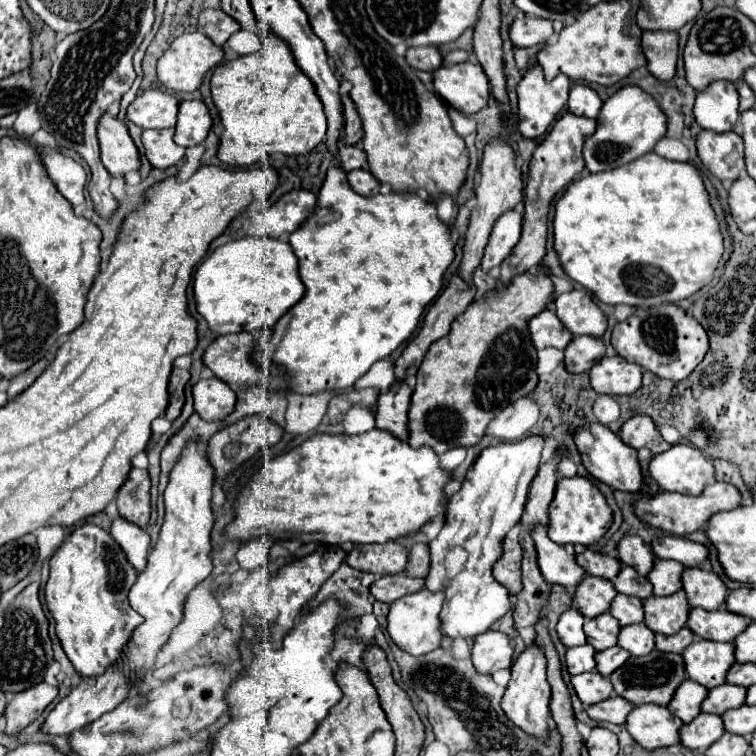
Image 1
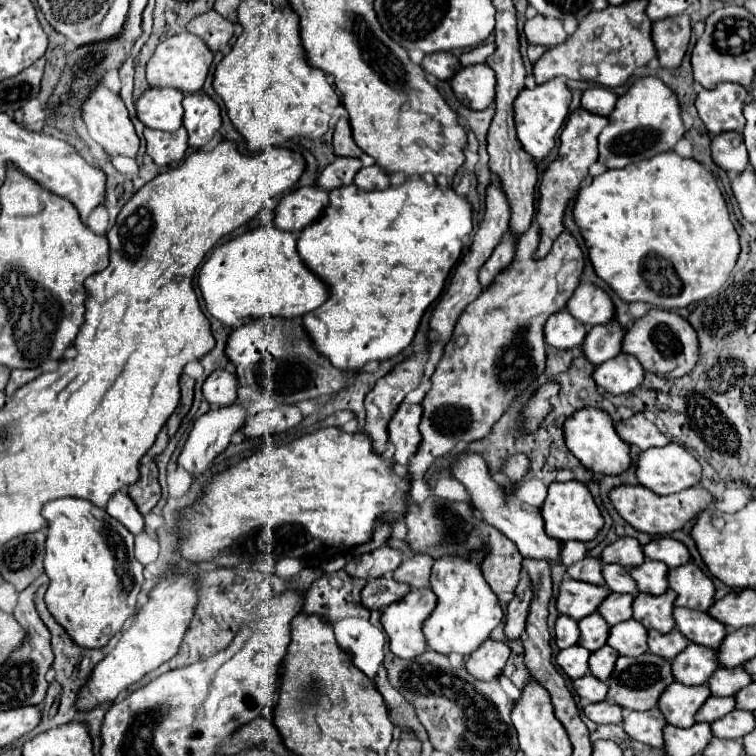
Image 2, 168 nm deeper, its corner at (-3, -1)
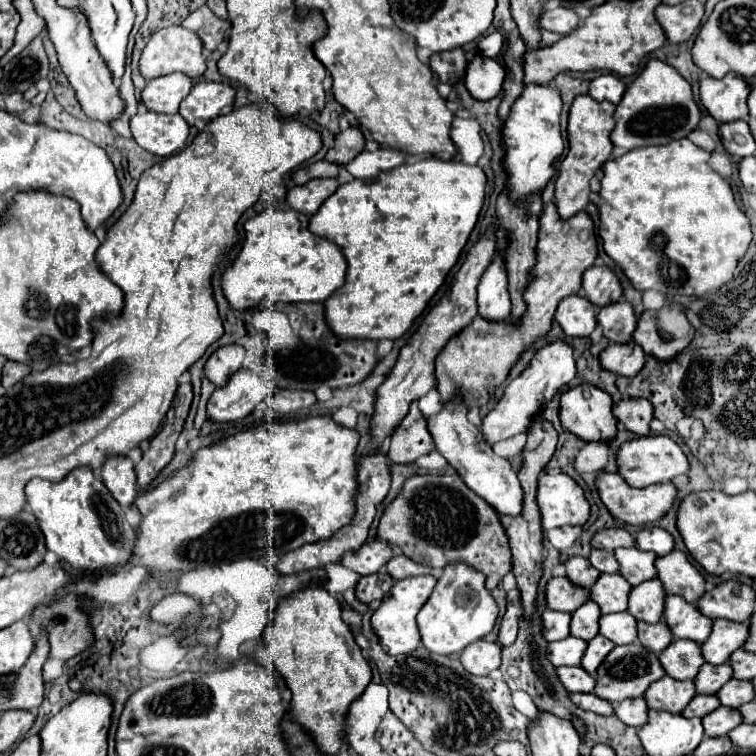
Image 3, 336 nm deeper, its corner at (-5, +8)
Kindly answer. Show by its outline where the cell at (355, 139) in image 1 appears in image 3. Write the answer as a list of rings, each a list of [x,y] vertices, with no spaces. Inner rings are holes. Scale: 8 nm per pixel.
[[[349,126],[347,130],[339,132],[335,146],[327,152],[325,160],[337,162],[337,164],[349,164],[357,154],[361,154],[365,148],[365,136],[357,126]]]

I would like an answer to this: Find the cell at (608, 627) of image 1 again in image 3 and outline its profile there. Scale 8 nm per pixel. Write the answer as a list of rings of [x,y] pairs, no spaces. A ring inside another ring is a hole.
[[[587,600],[581,608],[571,614],[571,636],[581,640],[591,640],[599,634],[599,618],[601,610],[593,600]]]

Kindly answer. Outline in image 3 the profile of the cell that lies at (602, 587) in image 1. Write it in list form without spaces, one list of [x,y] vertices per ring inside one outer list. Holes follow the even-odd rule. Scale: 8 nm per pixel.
[[[565,576],[561,578],[551,578],[547,588],[545,588],[545,598],[547,606],[551,610],[561,610],[561,612],[575,612],[577,606],[569,604],[583,604],[589,600],[589,590],[573,586]]]

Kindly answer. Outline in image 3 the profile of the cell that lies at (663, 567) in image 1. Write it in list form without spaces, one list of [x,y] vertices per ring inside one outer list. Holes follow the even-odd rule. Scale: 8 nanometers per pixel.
[[[617,548],[615,558],[621,564],[623,578],[631,586],[637,586],[645,580],[657,578],[657,568],[655,568],[657,554],[649,554],[639,548]]]

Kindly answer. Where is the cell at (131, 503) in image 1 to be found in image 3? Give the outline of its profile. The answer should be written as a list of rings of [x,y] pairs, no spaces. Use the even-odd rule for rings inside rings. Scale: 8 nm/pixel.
[[[191,382],[179,384],[177,396],[165,416],[161,432],[151,438],[151,448],[147,452],[143,452],[141,462],[135,466],[137,486],[141,490],[147,490],[151,486],[151,482],[159,476],[159,472],[171,462],[173,452],[175,452],[175,442],[183,430],[183,422],[187,418],[191,400],[193,400]]]

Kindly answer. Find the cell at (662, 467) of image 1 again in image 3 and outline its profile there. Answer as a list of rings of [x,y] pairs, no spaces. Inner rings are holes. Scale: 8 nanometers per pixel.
[[[643,436],[643,438],[633,438],[625,442],[617,452],[617,464],[619,464],[619,474],[631,486],[637,486],[637,488],[669,482],[671,478],[681,476],[689,470],[687,456],[683,454],[681,446],[669,436]]]

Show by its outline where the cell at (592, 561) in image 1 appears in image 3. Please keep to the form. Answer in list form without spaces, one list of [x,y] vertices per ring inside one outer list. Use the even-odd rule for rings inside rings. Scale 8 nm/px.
[[[573,556],[569,560],[565,560],[565,568],[567,568],[567,578],[581,586],[581,588],[591,588],[593,582],[597,582],[597,578],[601,576],[601,572],[597,568],[593,568],[587,558],[581,558],[581,556]]]

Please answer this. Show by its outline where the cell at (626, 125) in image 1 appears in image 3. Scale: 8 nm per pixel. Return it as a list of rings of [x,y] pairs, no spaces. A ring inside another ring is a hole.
[[[651,58],[617,104],[617,110],[613,114],[615,128],[611,132],[611,142],[623,150],[669,144],[677,138],[689,136],[689,132],[697,128],[699,118],[701,112],[693,100],[689,82],[669,64]]]

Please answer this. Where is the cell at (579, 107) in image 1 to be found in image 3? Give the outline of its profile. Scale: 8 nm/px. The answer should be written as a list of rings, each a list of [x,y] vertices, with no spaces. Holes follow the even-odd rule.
[[[613,74],[597,76],[595,80],[591,80],[591,86],[589,86],[589,96],[597,102],[607,100],[607,102],[617,104],[621,100],[623,92],[625,92],[625,84]]]

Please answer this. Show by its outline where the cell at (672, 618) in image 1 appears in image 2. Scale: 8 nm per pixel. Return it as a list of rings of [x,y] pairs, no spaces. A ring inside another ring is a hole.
[[[667,589],[663,595],[639,593],[633,601],[633,619],[639,621],[645,629],[657,629],[661,633],[669,633],[675,627],[673,601],[675,591],[671,589]]]

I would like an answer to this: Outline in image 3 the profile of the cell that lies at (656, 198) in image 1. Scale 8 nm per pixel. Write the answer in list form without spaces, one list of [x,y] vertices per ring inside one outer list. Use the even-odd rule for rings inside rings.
[[[681,138],[677,142],[669,142],[667,146],[647,146],[647,148],[641,148],[641,150],[631,150],[627,154],[623,154],[621,158],[605,162],[603,164],[603,178],[601,178],[599,196],[603,200],[603,204],[599,204],[599,236],[603,240],[603,250],[621,268],[621,272],[627,276],[631,286],[635,290],[641,290],[641,292],[643,290],[657,290],[657,292],[663,292],[665,296],[677,296],[677,294],[703,296],[707,292],[713,292],[719,286],[723,286],[727,280],[731,280],[731,276],[737,268],[737,262],[743,258],[743,254],[747,252],[747,248],[751,244],[751,238],[753,238],[751,228],[749,228],[749,220],[741,212],[741,208],[735,204],[731,186],[721,178],[719,172],[715,172],[709,166],[709,152],[701,150],[699,146],[695,146],[687,138]]]

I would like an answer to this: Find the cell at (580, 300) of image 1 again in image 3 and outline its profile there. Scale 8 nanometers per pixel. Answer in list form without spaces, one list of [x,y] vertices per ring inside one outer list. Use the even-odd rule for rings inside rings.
[[[591,266],[583,274],[583,296],[595,306],[603,308],[617,302],[623,294],[619,278],[607,266]]]

